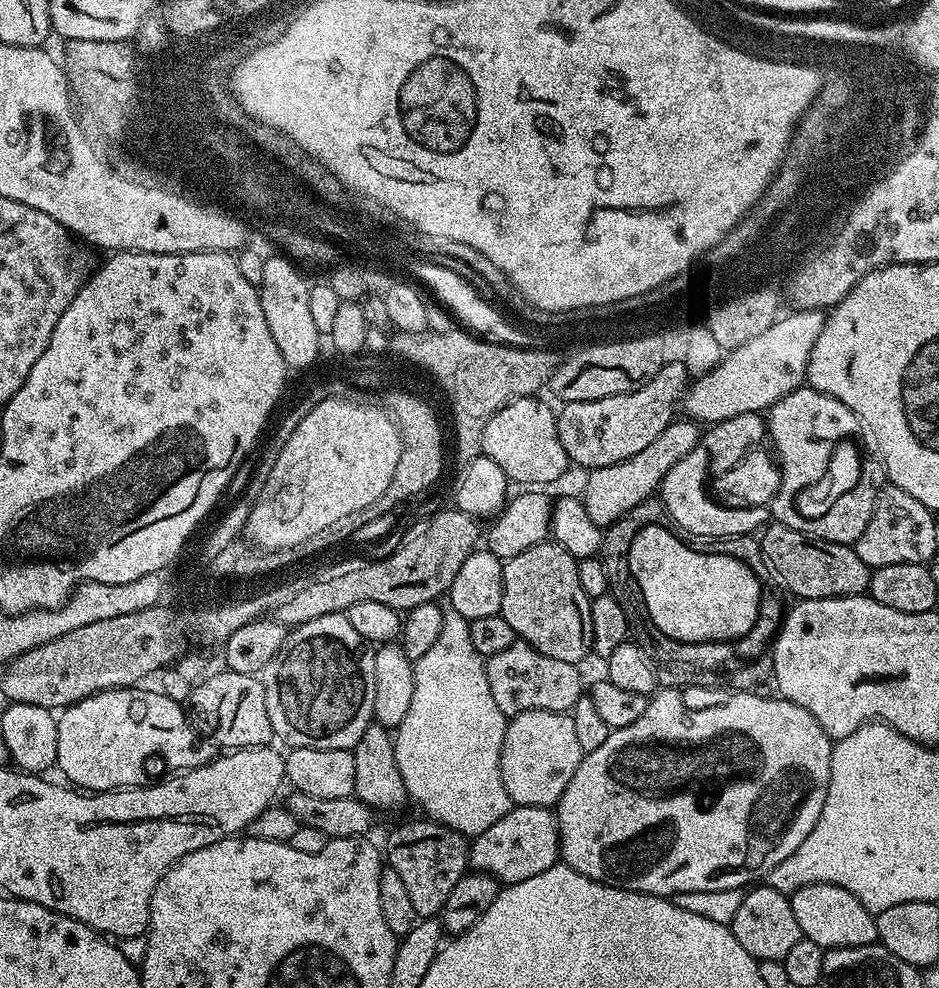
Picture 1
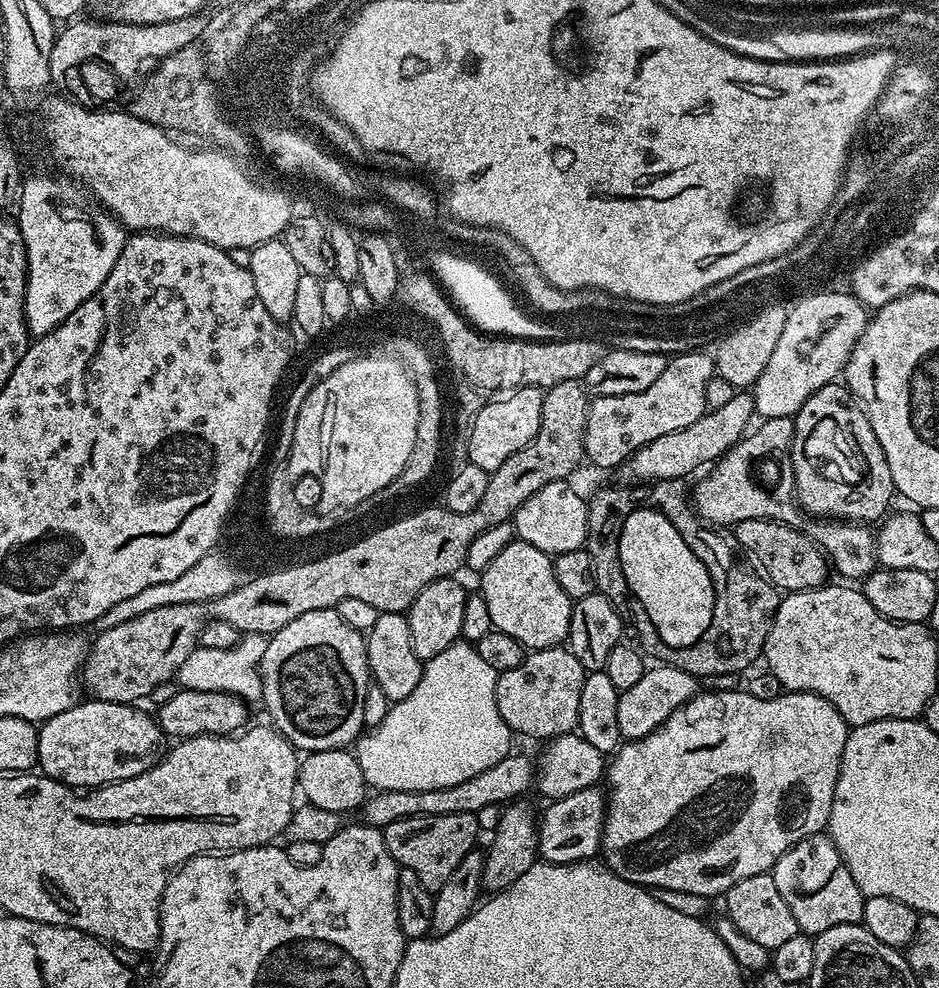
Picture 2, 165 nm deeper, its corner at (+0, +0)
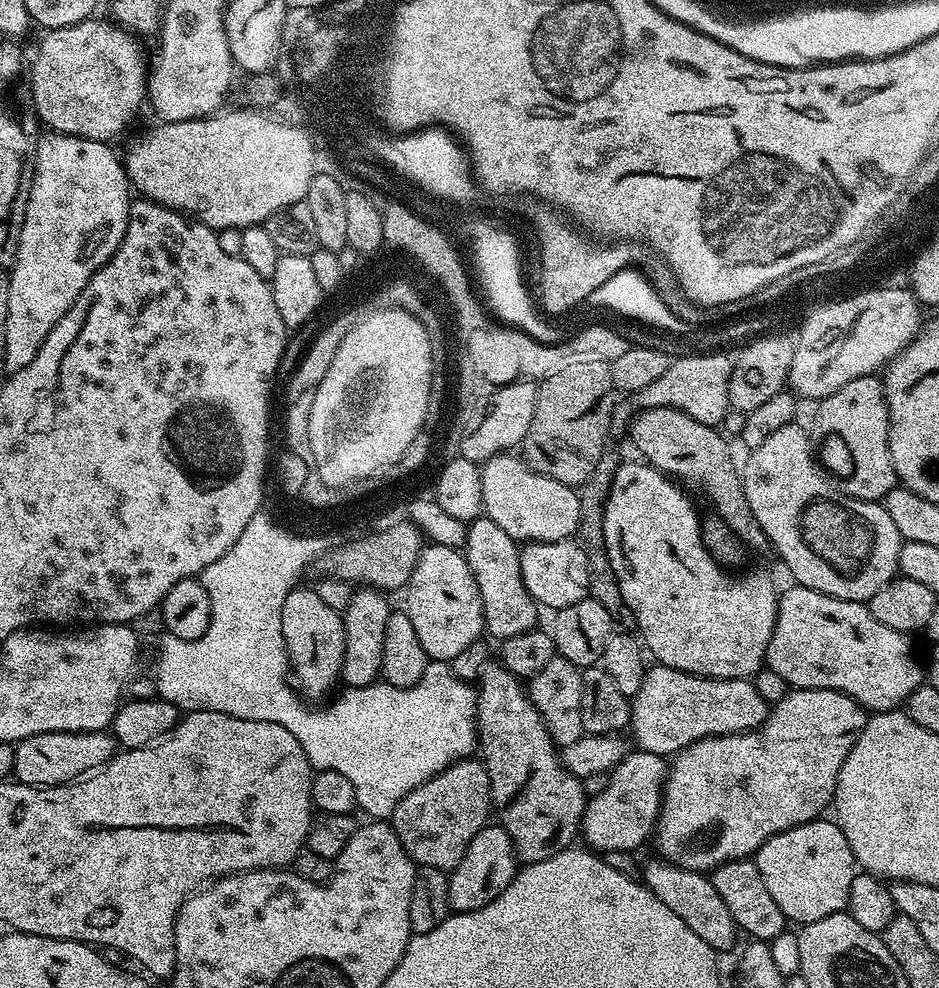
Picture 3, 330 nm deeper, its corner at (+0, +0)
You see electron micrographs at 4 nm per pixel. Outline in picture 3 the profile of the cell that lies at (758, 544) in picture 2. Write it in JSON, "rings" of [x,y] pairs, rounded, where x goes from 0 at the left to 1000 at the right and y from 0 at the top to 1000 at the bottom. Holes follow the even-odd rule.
{"rings":[[[688,413],[678,418],[673,425],[673,449],[686,461],[683,463],[702,478],[742,490],[763,513],[759,514],[761,521],[777,532],[793,556],[801,558],[802,555],[805,559],[817,556],[818,546],[807,532],[803,516],[792,499],[792,483],[780,467],[780,453],[774,449],[776,446],[759,430],[743,427],[735,423],[735,419],[726,419],[726,415]]]}

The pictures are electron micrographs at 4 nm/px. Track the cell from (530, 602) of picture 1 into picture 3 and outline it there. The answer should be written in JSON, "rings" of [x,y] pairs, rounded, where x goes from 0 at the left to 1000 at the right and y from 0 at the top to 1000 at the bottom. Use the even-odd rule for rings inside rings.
{"rings":[[[512,521],[497,531],[498,544],[494,547],[493,560],[503,580],[507,582],[509,597],[513,601],[515,634],[519,643],[527,646],[546,644],[572,635],[573,612],[560,597],[554,580],[554,555],[551,548],[535,536],[520,522]]]}

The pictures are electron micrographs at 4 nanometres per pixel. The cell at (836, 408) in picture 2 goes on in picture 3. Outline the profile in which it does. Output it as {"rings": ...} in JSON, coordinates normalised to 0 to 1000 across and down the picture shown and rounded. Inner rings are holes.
{"rings":[[[933,379],[909,383],[909,387],[901,387],[897,395],[872,406],[868,413],[868,440],[895,439],[892,447],[899,451],[901,460],[912,466],[907,486],[901,482],[897,487],[901,488],[901,501],[915,506],[940,507],[941,501],[956,490],[946,450],[946,409],[941,405],[940,384]]]}

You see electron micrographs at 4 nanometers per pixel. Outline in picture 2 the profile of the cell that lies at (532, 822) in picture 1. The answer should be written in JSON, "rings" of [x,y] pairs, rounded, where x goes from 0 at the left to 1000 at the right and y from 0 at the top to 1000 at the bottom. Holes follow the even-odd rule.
{"rings":[[[636,796],[616,800],[616,804],[603,804],[603,808],[589,810],[585,818],[574,823],[571,843],[573,844],[573,866],[576,871],[586,874],[617,874],[632,869],[640,861],[639,853],[643,847],[643,823],[645,821],[645,802]]]}

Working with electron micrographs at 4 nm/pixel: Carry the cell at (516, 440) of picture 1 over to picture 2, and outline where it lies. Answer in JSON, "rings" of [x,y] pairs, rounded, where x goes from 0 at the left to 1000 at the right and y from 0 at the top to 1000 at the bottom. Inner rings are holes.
{"rings":[[[572,392],[554,393],[550,397],[540,398],[536,403],[521,405],[520,409],[510,415],[509,421],[505,425],[504,434],[501,435],[497,469],[509,472],[522,480],[526,476],[530,476],[530,472],[535,472],[535,468],[539,468],[539,464],[543,464],[543,460],[556,455],[556,451],[563,449],[569,443],[569,439],[573,439],[573,431],[577,427],[578,406],[579,397]]]}

